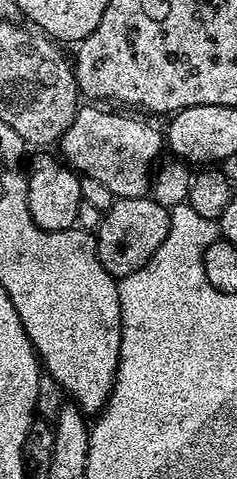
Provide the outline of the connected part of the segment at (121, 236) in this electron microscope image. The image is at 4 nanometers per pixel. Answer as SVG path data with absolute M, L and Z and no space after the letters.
M150 195L116 199L114 203L111 209L107 208L102 213L102 220L93 235L101 266L110 276L122 278L133 274L133 270L141 270L141 266L157 254L157 246L161 246L161 242L165 242L165 234L169 234L171 213Z

